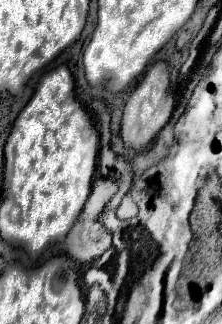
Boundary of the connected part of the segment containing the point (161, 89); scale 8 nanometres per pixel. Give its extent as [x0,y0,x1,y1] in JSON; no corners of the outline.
[120,62,174,148]

